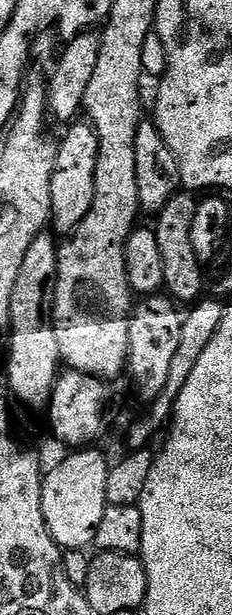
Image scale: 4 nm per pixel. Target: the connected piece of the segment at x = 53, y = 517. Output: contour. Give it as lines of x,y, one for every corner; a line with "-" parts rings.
84,447
69,452
72,454
61,465
44,473
42,515
50,535
64,551
87,550
95,542
98,527
108,510
107,477
110,462
94,450
92,447

